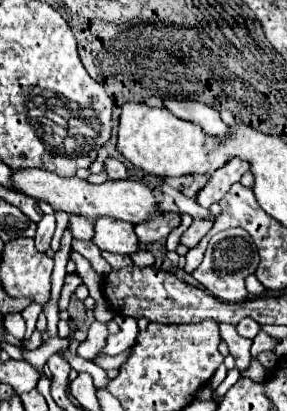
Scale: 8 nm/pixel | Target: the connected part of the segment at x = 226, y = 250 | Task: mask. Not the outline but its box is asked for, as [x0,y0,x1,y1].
[192,229,260,303]

